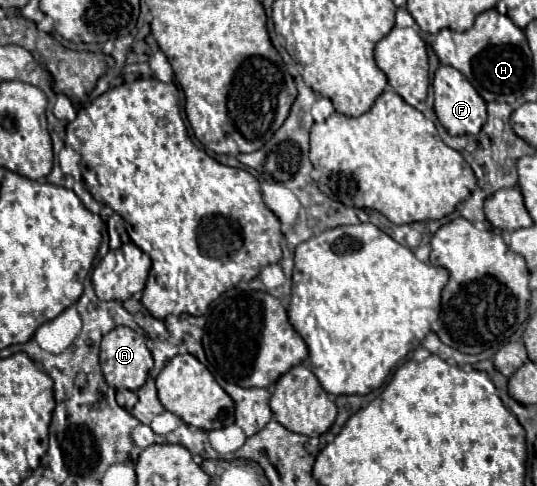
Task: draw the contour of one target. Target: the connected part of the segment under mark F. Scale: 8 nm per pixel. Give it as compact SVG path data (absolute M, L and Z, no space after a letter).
M439 65L433 77L433 93L435 93L435 113L441 121L441 125L451 133L451 135L475 135L481 131L487 111L485 111L485 101L479 97L475 87L451 65Z

